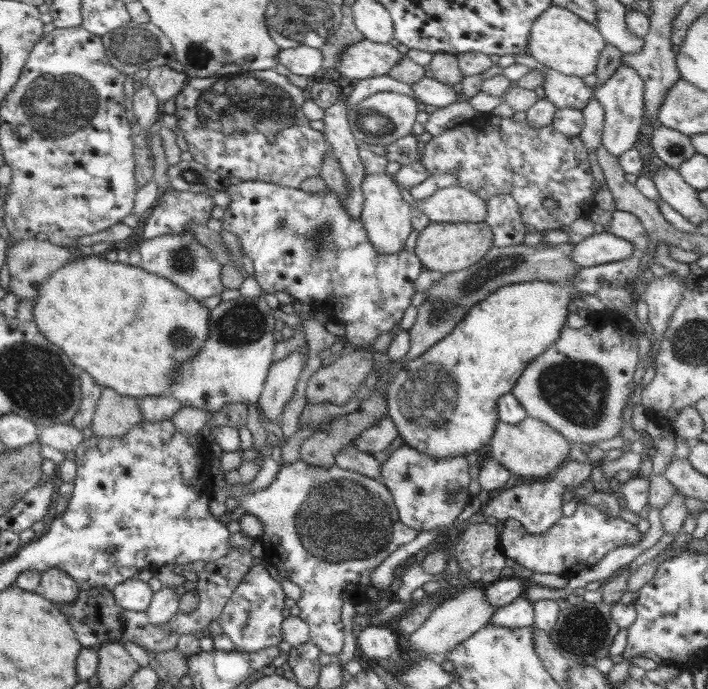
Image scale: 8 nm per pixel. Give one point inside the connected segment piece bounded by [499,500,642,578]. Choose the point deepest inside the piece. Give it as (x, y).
(573, 543)

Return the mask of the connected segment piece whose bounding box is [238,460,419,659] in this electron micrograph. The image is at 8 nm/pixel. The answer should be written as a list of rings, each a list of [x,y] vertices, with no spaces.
[[[300,460],[291,465],[283,463],[270,485],[249,492],[238,502],[246,515],[256,516],[263,524],[264,533],[258,540],[265,549],[264,558],[284,579],[300,586],[302,594],[296,604],[301,612],[299,617],[309,626],[311,642],[320,653],[336,659],[343,649],[345,630],[341,611],[344,602],[363,610],[368,603],[366,592],[372,588],[370,574],[399,546],[416,539],[418,530],[402,524],[393,497],[382,481],[335,464],[319,467]]]

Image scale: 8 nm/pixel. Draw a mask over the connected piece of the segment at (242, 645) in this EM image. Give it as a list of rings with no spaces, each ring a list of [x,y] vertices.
[[[252,564],[252,568],[244,574],[230,600],[224,604],[219,623],[228,638],[236,646],[235,651],[256,652],[269,647],[278,646],[283,640],[281,624],[284,620],[282,609],[286,594],[280,582],[272,578],[262,564]]]

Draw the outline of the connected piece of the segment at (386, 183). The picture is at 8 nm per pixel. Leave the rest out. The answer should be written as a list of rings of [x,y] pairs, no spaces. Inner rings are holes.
[[[366,174],[362,181],[364,208],[360,222],[368,234],[368,240],[376,248],[378,254],[398,254],[405,246],[406,239],[410,236],[413,227],[410,222],[413,204],[408,196],[396,184],[391,175]]]

